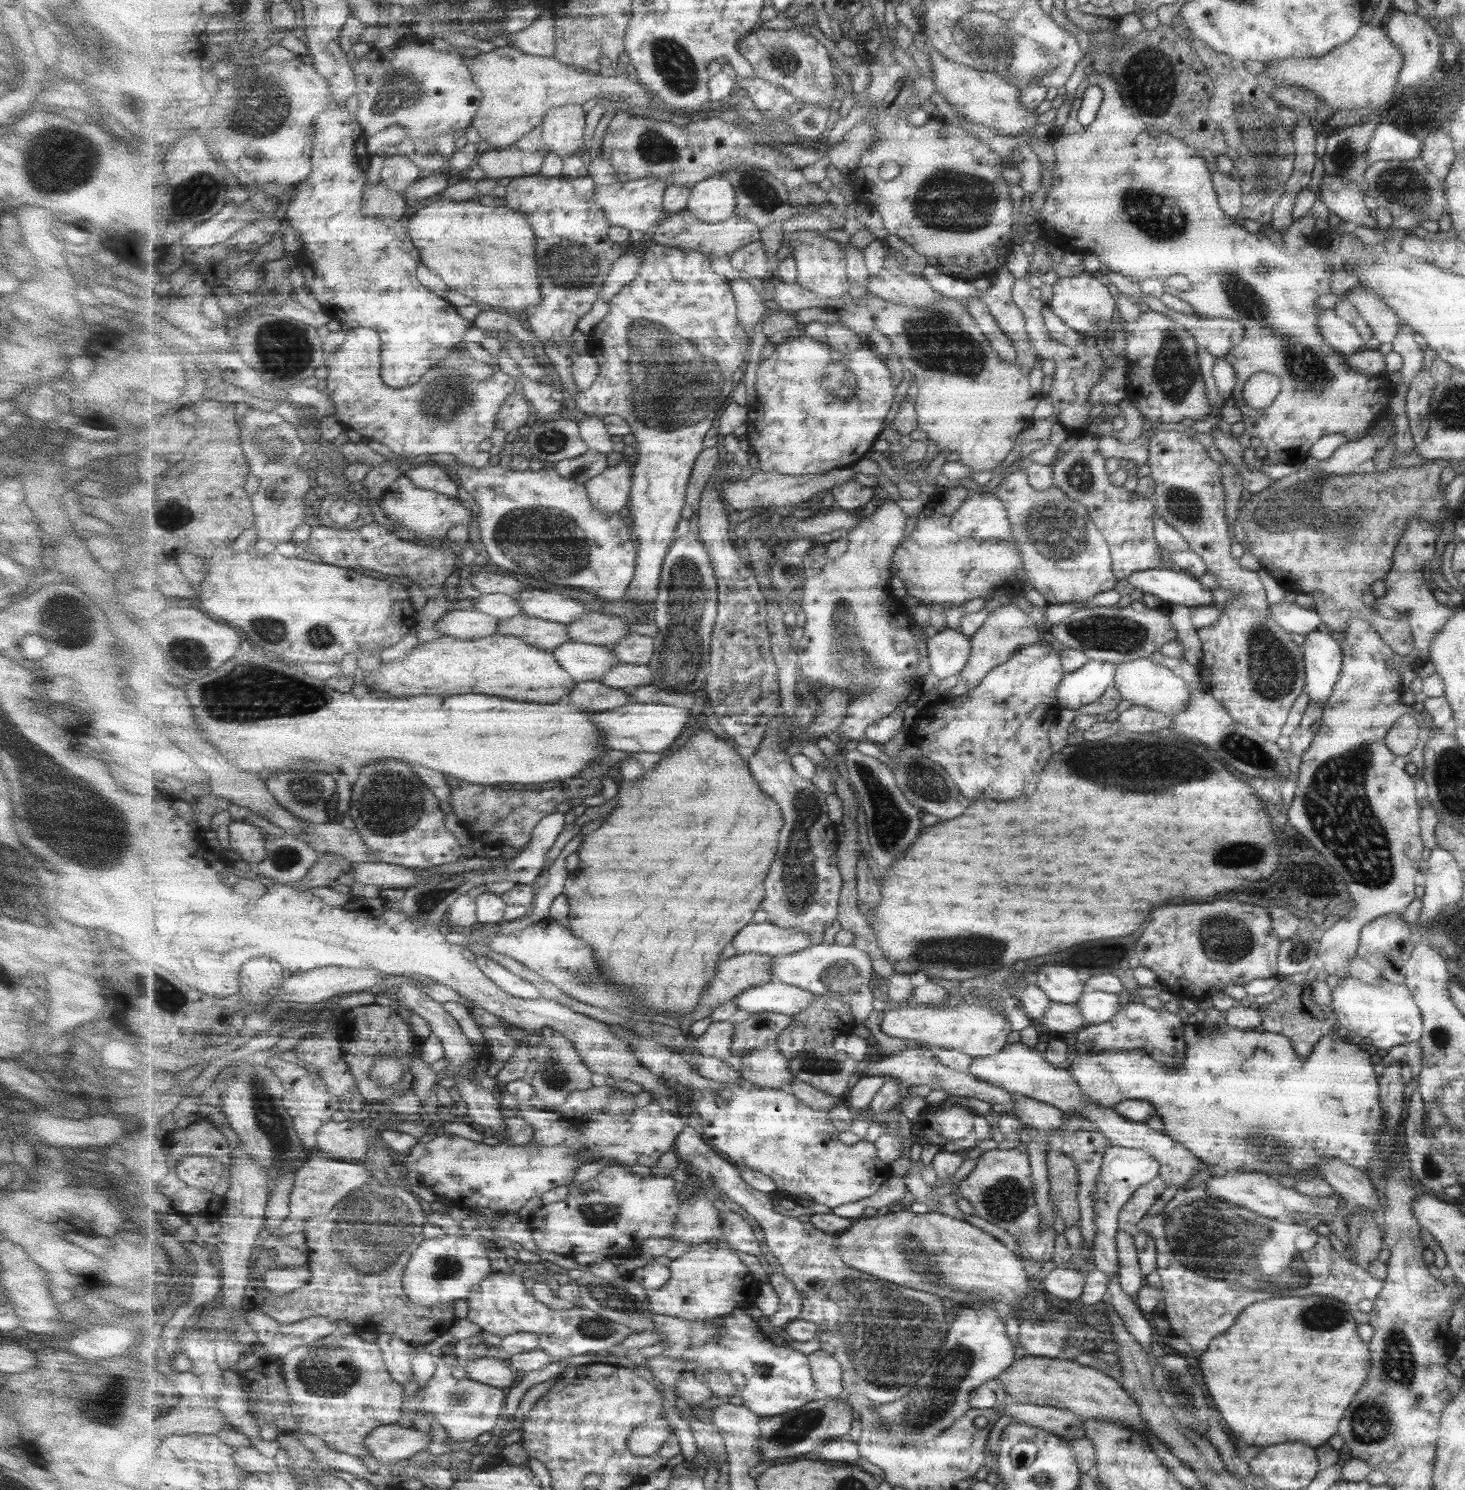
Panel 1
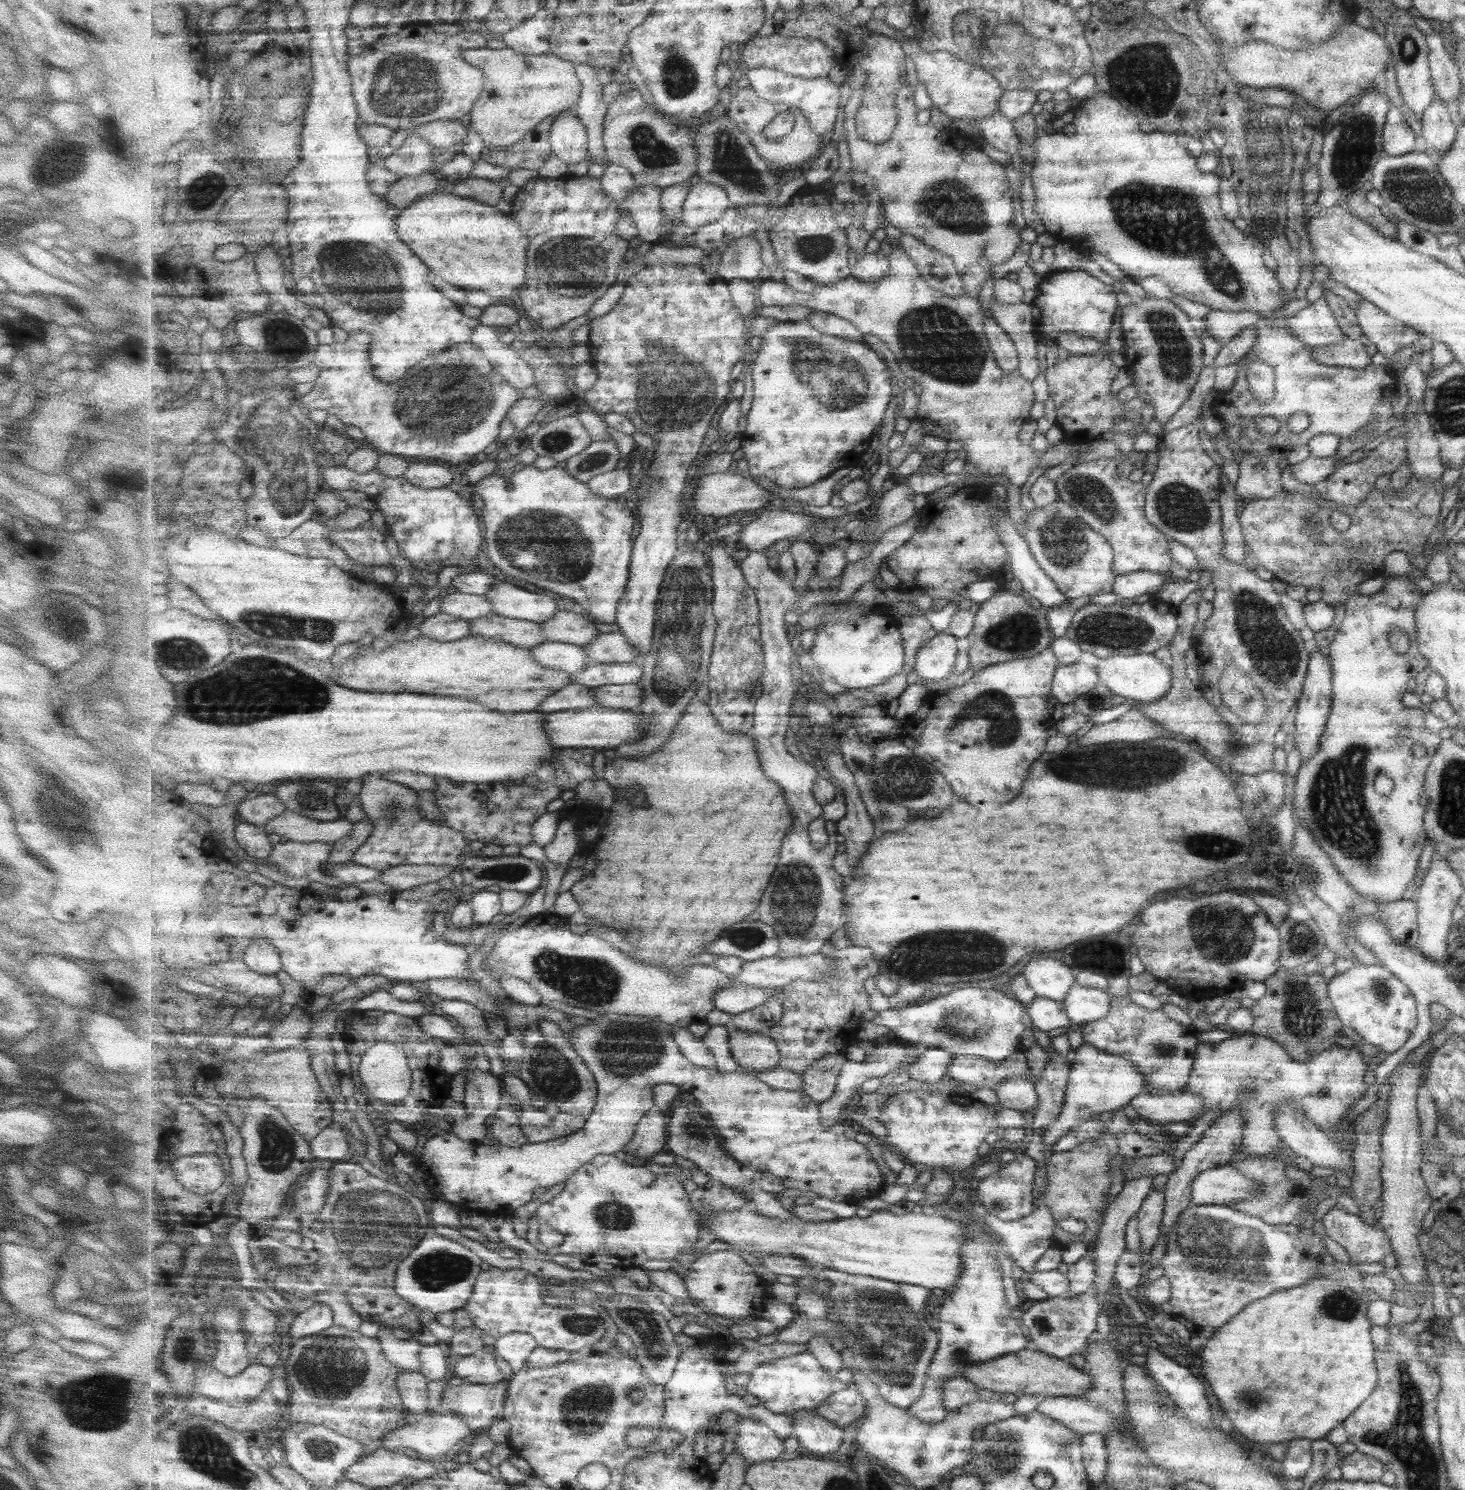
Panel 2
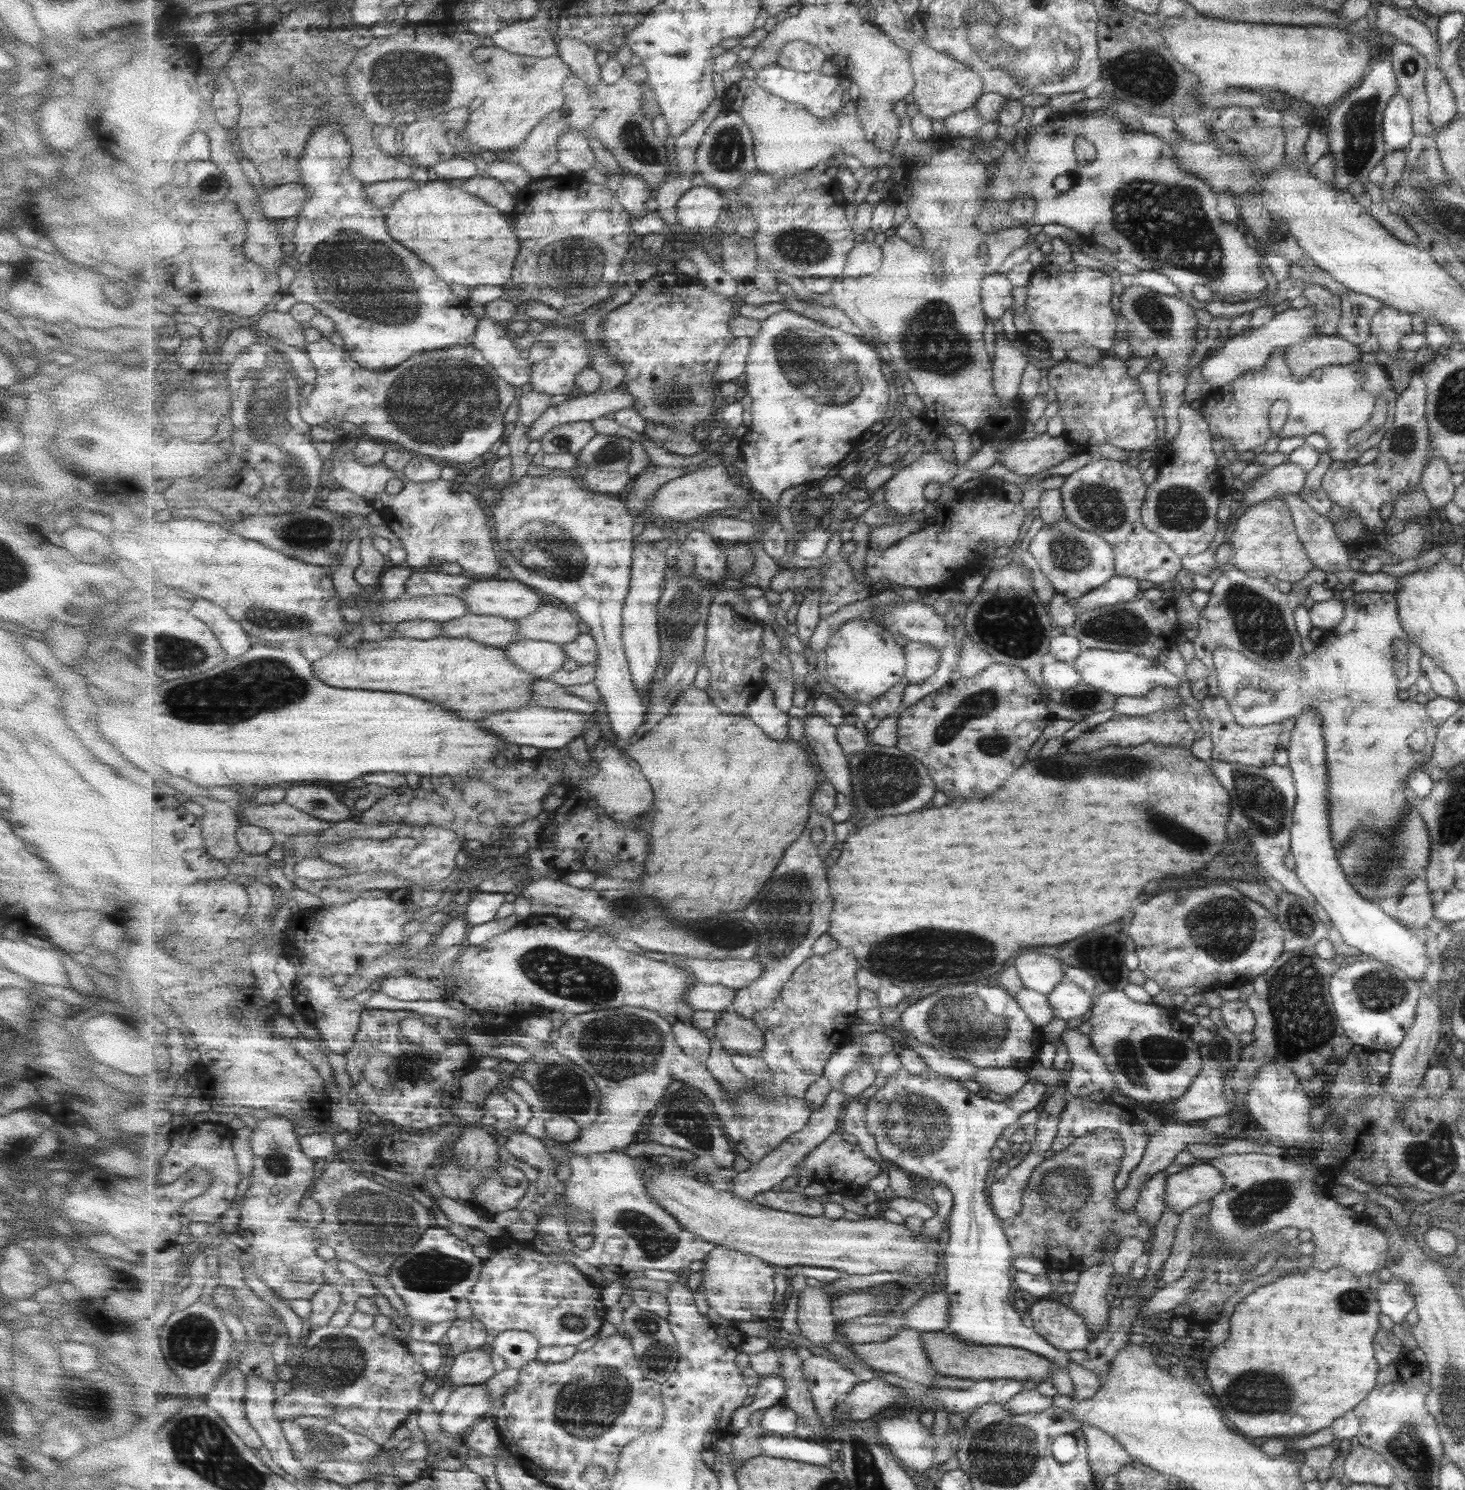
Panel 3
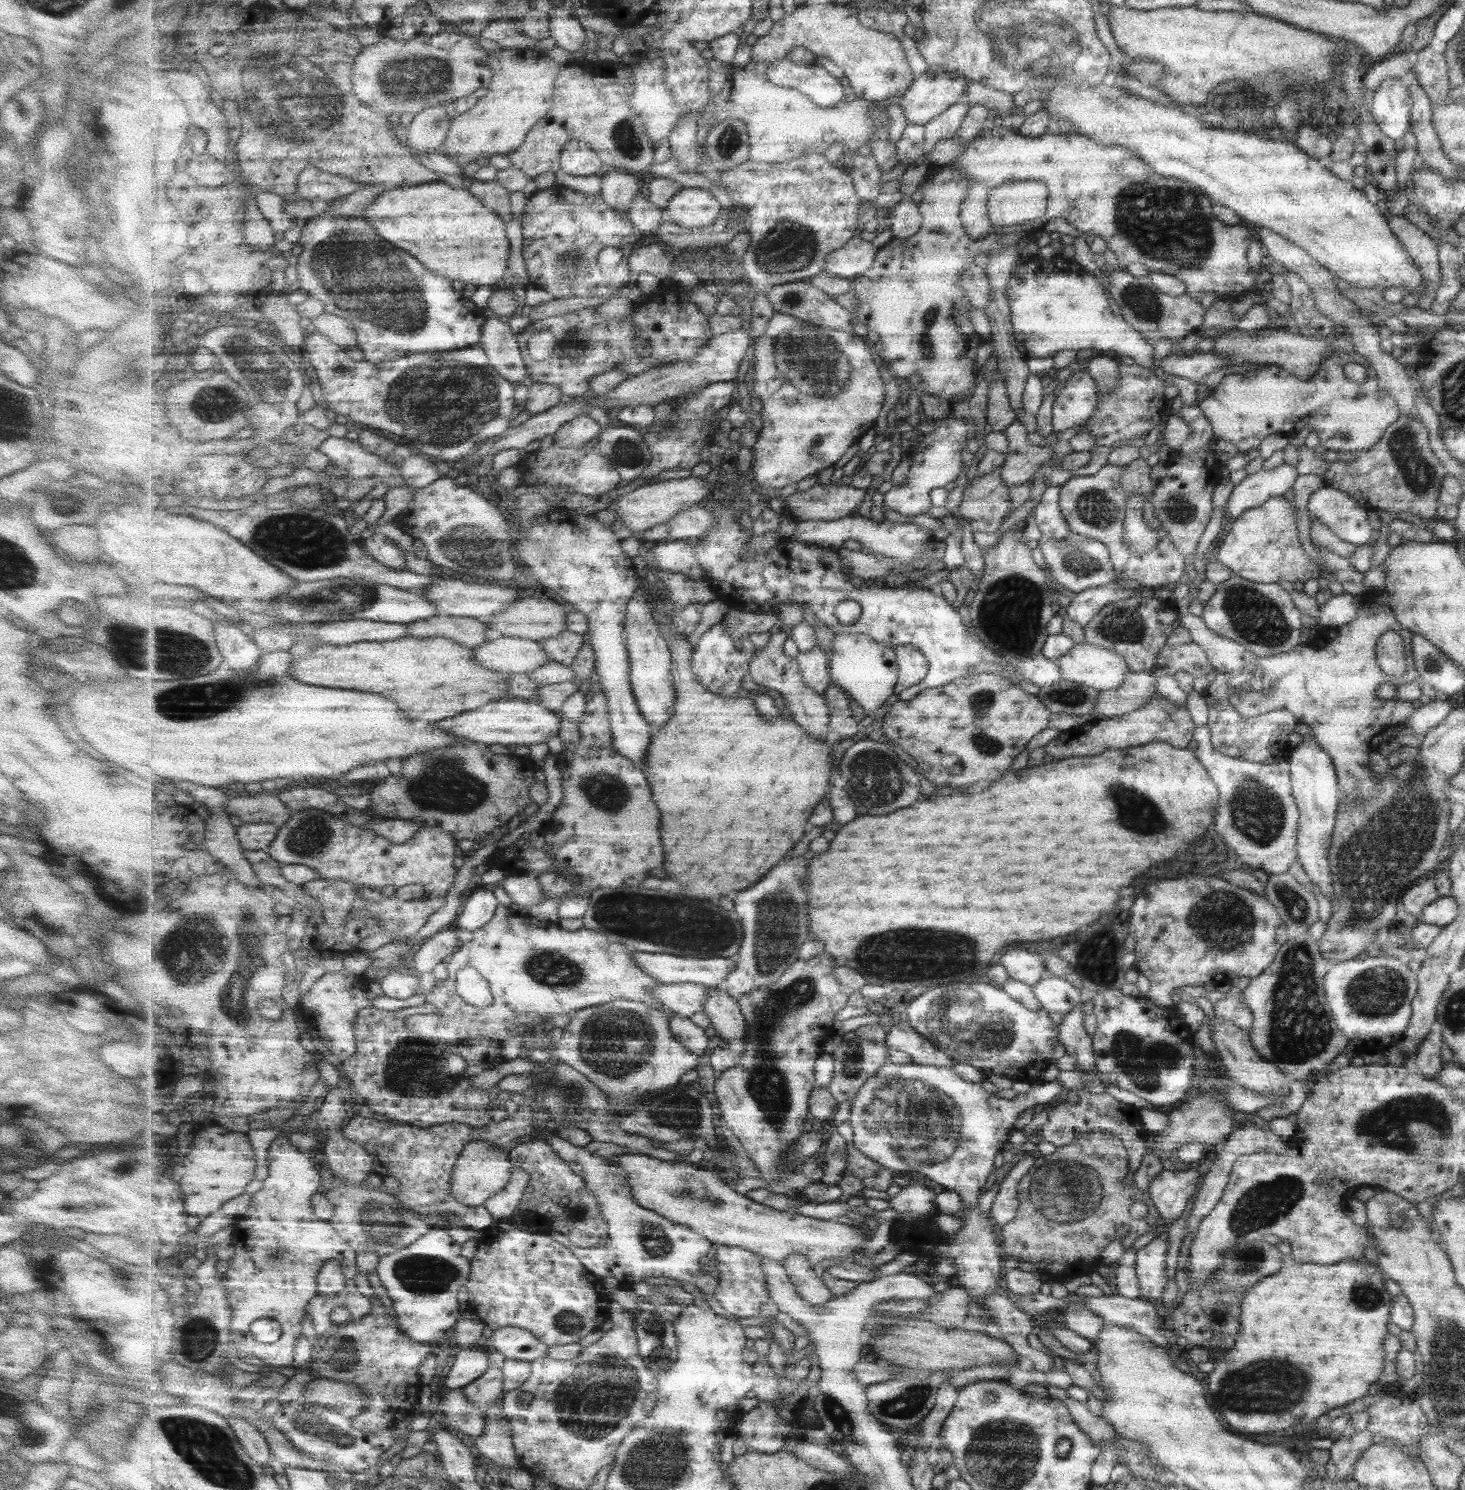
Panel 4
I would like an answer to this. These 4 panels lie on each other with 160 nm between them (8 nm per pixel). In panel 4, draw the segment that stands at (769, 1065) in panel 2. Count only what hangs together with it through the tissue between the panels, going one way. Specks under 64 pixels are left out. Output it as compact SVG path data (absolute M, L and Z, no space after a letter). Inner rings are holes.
M710 988L710 995L704 1011L716 1031L716 1042L729 1044L734 1040L746 1042L748 1024L737 999L727 990Z

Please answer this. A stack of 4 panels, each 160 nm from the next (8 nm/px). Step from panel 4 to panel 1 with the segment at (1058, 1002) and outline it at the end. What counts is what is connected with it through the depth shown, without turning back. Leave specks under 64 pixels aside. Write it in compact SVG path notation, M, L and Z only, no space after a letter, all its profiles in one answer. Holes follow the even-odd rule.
M1083 991L1075 1005L1086 1024L1099 1024L1116 1016L1122 998L1120 995L1099 991Z

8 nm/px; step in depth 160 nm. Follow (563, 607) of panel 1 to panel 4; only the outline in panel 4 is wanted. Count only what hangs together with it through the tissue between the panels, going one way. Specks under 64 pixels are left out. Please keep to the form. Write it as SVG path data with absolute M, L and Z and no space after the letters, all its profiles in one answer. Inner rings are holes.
M439 578L421 594L434 602L441 615L476 618L484 623L489 622L491 618L501 614L520 599L519 592L513 588L507 588L507 586L471 584L471 582L452 578Z

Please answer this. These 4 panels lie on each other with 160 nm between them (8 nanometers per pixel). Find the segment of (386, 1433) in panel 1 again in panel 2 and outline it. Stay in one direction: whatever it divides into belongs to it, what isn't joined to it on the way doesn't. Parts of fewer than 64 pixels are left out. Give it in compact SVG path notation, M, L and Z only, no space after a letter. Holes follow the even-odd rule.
M441 1402L436 1410L427 1414L427 1416L418 1419L413 1424L409 1423L403 1425L386 1434L383 1437L382 1447L390 1450L391 1452L405 1452L407 1448L415 1450L417 1453L422 1453L429 1462L433 1463L438 1469L443 1471L450 1471L460 1468L460 1464L455 1459L449 1461L443 1460L443 1454L447 1454L455 1444L459 1444L465 1436L476 1435L476 1433L469 1428L466 1422L459 1418L459 1412L449 1410L445 1407L445 1403Z

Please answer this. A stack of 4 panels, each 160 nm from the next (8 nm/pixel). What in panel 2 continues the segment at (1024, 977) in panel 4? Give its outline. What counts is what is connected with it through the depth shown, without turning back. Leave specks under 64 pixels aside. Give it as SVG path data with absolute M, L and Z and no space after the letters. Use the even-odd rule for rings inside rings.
M1035 958L1023 969L1023 976L1039 997L1059 1002L1072 987L1074 976L1069 966L1053 958Z

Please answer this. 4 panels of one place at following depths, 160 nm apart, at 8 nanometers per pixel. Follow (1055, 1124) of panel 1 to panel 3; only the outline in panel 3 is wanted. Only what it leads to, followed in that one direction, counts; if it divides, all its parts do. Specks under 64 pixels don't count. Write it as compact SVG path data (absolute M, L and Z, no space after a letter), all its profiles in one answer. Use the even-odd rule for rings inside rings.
M983 1068L976 1072L974 1080L981 1084L984 1091L1002 1094L1009 1099L1030 1082L1030 1076L1021 1069Z

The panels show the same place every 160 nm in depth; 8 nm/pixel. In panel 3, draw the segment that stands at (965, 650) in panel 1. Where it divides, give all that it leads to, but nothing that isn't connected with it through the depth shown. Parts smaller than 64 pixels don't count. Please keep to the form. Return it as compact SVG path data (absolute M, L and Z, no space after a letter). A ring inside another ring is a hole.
M908 642L904 646L907 659L906 676L910 684L921 684L939 672L942 652L924 642Z

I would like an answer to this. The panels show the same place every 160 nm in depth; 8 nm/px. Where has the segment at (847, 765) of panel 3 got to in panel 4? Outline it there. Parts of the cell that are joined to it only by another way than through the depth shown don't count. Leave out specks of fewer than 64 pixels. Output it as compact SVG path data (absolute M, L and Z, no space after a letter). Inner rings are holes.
M779 631L771 635L766 647L756 651L751 661L750 675L759 686L777 690L781 694L783 702L787 702L785 708L793 710L793 718L795 718L795 722L799 722L799 726L803 730L807 730L813 738L827 740L829 720L831 720L831 716L829 716L830 708L826 698L803 680L798 660L784 651L783 645L789 639L790 636L787 632Z

